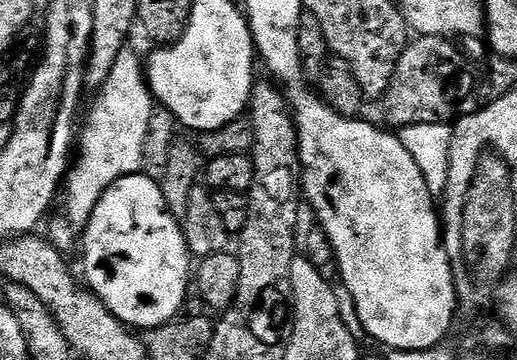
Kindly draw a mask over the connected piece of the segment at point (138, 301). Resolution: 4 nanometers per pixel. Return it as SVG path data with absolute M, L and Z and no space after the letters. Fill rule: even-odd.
M137 173L134 175L127 175L118 181L114 181L114 185L110 185L106 189L106 193L102 193L102 197L98 201L98 205L90 217L88 226L83 228L82 247L83 243L85 279L83 279L83 282L92 294L96 295L102 302L104 302L106 309L110 309L112 316L120 320L125 327L129 329L151 329L153 327L160 327L164 323L169 323L170 320L177 318L177 316L181 314L179 311L184 307L184 298L188 295L188 283L190 287L190 276L194 271L194 259L186 245L186 237L184 236L184 228L181 220L168 210L168 206L164 200L164 194L162 193L162 189L157 180L151 179L151 177L146 174Z

